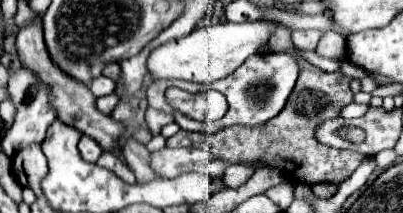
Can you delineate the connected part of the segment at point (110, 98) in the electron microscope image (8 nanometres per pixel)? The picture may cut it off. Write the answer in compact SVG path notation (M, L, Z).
M110 93L106 97L98 97L96 99L96 109L104 115L110 115L110 111L114 109L114 103L118 103L118 95L116 93Z

